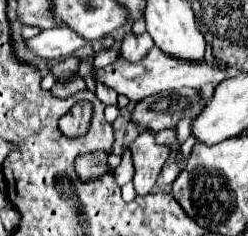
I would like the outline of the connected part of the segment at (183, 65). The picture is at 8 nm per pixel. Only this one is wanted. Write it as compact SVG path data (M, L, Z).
M152 48L150 54L136 62L130 64L128 60L116 60L114 64L110 64L108 68L100 70L98 74L94 74L96 82L104 82L106 86L114 88L118 94L128 96L128 100L142 100L144 96L152 96L158 92L166 92L166 90L178 90L184 86L190 88L202 88L204 84L220 84L222 80L226 80L230 76L230 70L222 70L220 66L212 66L206 60L202 60L200 64L190 64L188 60L176 60L174 56L168 56L166 52L160 52L160 48Z

